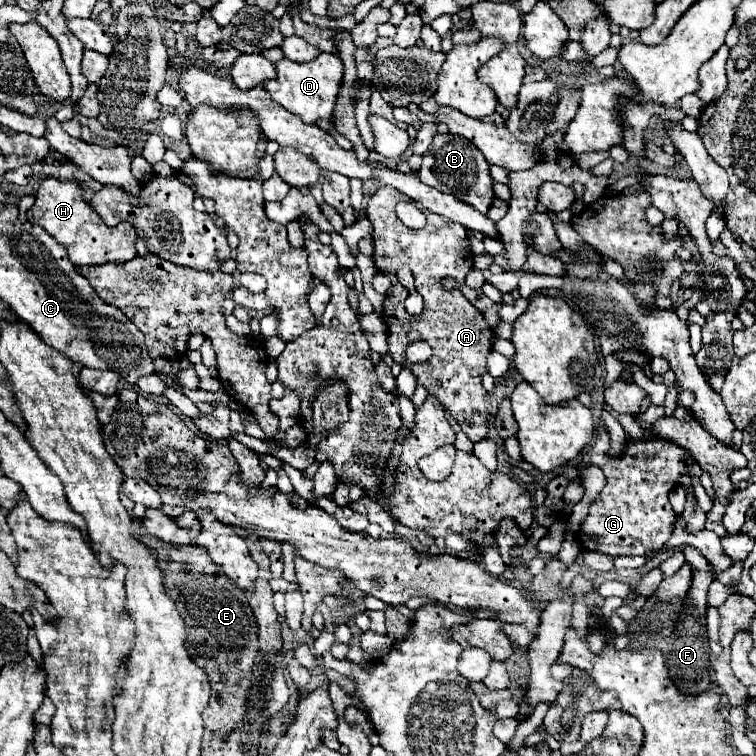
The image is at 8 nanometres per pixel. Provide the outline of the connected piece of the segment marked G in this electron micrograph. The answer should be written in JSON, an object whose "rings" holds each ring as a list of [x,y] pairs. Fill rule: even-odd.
{"rings":[[[599,424],[597,438],[581,464],[599,466],[605,472],[607,484],[599,498],[589,506],[589,514],[581,524],[581,546],[585,550],[599,550],[613,558],[643,556],[649,550],[661,550],[671,538],[677,516],[667,496],[677,486],[679,476],[689,472],[685,464],[685,450],[669,440],[627,442],[625,452],[617,458],[609,458],[607,450],[609,436],[603,424]]]}

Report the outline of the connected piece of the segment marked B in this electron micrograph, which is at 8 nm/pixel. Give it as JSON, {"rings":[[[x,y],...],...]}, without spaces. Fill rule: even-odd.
{"rings":[[[437,134],[433,138],[429,150],[423,154],[419,178],[427,186],[453,194],[455,198],[461,198],[461,202],[469,202],[469,206],[481,210],[481,214],[487,214],[493,202],[493,178],[489,174],[489,162],[485,162],[485,156],[481,150],[477,150],[477,146],[473,146],[473,142],[467,138],[457,138],[455,134]]]}

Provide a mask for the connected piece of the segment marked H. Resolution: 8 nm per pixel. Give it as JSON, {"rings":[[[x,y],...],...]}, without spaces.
{"rings":[[[51,176],[41,180],[37,190],[37,200],[33,208],[27,212],[27,220],[31,224],[39,224],[53,238],[57,238],[57,242],[67,248],[69,260],[75,266],[127,262],[137,256],[135,252],[137,232],[133,230],[133,226],[129,226],[129,222],[121,222],[119,226],[109,228],[105,222],[101,222],[101,216],[89,206],[85,190],[77,186],[77,182],[61,182]]]}

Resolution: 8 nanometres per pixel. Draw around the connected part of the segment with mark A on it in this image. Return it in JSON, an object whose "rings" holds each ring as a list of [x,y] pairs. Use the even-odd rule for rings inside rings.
{"rings":[[[381,186],[367,204],[367,218],[373,224],[373,260],[377,268],[391,278],[391,288],[383,304],[383,320],[389,332],[389,356],[393,358],[393,362],[405,364],[405,348],[419,340],[427,342],[433,350],[431,358],[427,362],[411,364],[409,370],[415,374],[417,384],[425,386],[427,392],[433,394],[451,412],[467,438],[471,442],[479,442],[487,436],[491,418],[491,404],[481,384],[481,374],[487,372],[487,356],[493,348],[495,332],[483,318],[483,312],[479,312],[461,294],[461,290],[447,292],[441,286],[441,278],[445,274],[455,274],[458,284],[463,284],[473,266],[467,230],[421,205],[418,208],[426,216],[426,226],[421,230],[411,230],[403,226],[401,220],[395,216],[395,206],[399,200],[405,200],[405,194],[389,186]],[[399,266],[409,266],[415,272],[415,290],[425,300],[425,310],[421,316],[405,314],[403,300],[409,292],[395,278],[395,270]]]}

